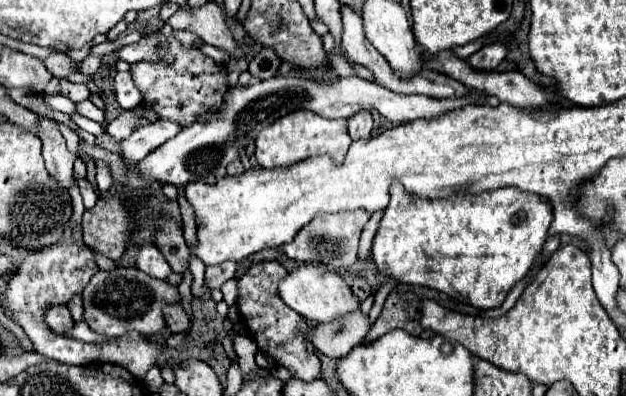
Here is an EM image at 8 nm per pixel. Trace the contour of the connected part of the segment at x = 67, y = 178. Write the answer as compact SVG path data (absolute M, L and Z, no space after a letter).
M48 116L40 118L40 138L44 144L44 162L46 162L46 170L48 174L64 188L70 190L70 186L74 184L74 176L72 176L72 164L76 160L74 154L68 152L66 148L66 140L62 138L56 122Z

